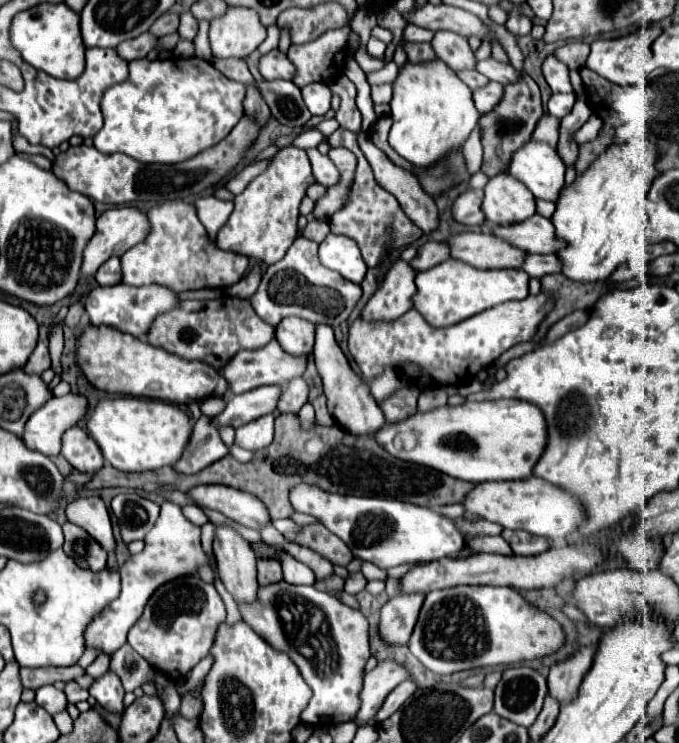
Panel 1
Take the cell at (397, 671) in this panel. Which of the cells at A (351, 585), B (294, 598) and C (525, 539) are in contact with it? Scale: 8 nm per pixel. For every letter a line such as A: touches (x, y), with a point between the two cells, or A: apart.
A: apart
B: touches (359, 697)
C: apart

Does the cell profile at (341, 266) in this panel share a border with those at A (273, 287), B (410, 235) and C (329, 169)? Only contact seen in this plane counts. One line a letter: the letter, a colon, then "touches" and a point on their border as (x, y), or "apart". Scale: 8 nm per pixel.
A: touches (333, 269)
B: touches (355, 243)
C: apart

